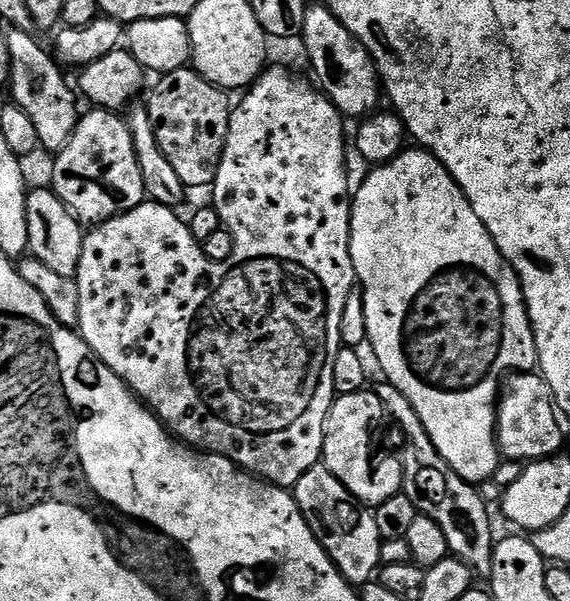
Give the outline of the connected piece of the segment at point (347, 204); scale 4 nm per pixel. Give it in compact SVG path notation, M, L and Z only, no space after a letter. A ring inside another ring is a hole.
M272 68L260 73L260 79L255 84L251 85L243 93L244 96L240 100L240 105L235 105L232 117L230 118L230 126L228 127L228 137L224 143L224 153L220 159L218 166L218 189L220 188L220 204L222 209L222 220L229 232L234 238L234 250L230 254L230 258L226 258L226 262L216 263L212 259L206 257L204 247L201 241L196 240L193 236L191 227L179 217L180 214L172 208L164 207L156 201L146 200L139 204L134 210L123 212L120 216L110 218L104 224L95 225L84 237L84 249L82 250L82 258L78 262L78 270L74 277L78 286L78 302L80 303L80 322L78 331L80 337L90 346L90 350L96 355L101 362L111 370L115 376L123 380L137 397L147 407L151 408L161 421L170 429L173 437L179 438L183 443L202 452L213 452L219 456L224 456L228 460L236 463L236 467L251 472L253 476L267 480L268 483L276 485L278 488L286 488L289 490L295 489L296 483L302 478L302 474L306 474L306 470L310 470L314 465L321 463L324 455L324 427L328 424L328 412L332 409L332 402L336 399L338 393L334 386L334 358L338 358L338 350L341 348L340 331L342 330L342 310L346 310L346 298L350 298L350 294L357 287L356 271L354 270L354 262L350 254L350 238L352 237L352 196L350 188L348 192L348 168L344 165L344 124L345 117L341 116L340 111L332 105L331 100L324 95L319 87L307 84L304 80L299 80L292 72L287 72L284 68Z

